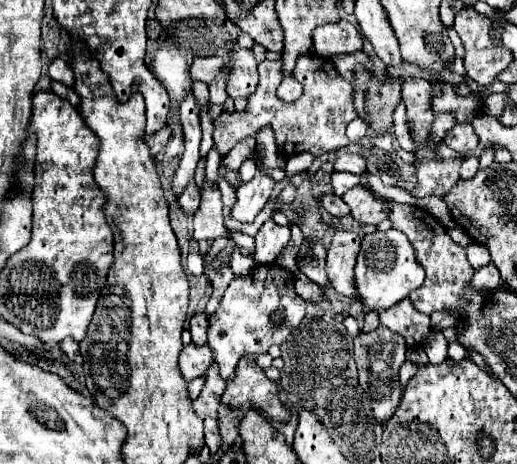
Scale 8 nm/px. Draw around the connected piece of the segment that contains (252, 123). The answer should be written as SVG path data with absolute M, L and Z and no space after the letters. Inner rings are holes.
M312 55L301 56L295 65L295 79L303 85L303 97L295 103L279 101L275 89L283 79L283 65L279 61L263 61L258 65L259 82L255 93L249 97L245 111L223 111L215 121L213 143L221 157L225 157L233 145L247 137L257 137L263 127L271 127L275 133L275 141L279 153L285 157L297 153L311 153L315 157L325 155L329 151L343 149L349 139L345 135L345 127L355 119L351 85L347 81L335 81L339 77L333 65L322 65L322 58Z

